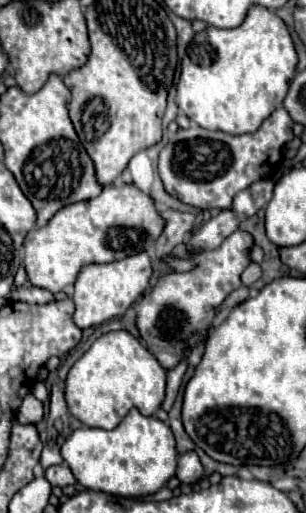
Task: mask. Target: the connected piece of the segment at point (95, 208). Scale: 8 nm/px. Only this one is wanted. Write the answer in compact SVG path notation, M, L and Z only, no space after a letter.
M134 185L104 187L94 199L62 207L46 223L46 227L32 229L24 239L24 269L34 287L58 293L74 285L82 267L90 263L112 263L140 251L152 251L162 233L162 217L154 201Z

